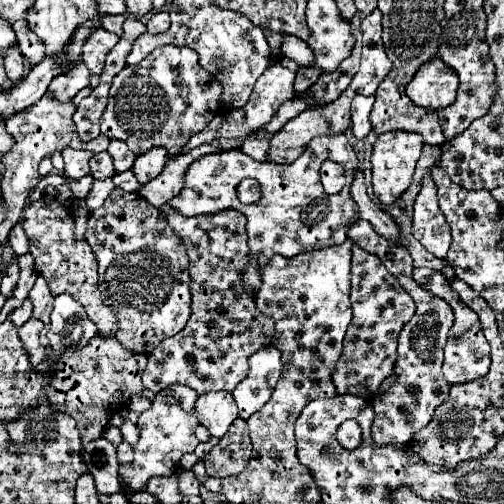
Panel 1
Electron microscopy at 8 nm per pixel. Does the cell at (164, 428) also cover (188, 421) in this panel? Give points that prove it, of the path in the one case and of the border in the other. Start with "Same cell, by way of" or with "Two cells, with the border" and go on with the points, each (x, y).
Same cell, by way of (176, 419)

